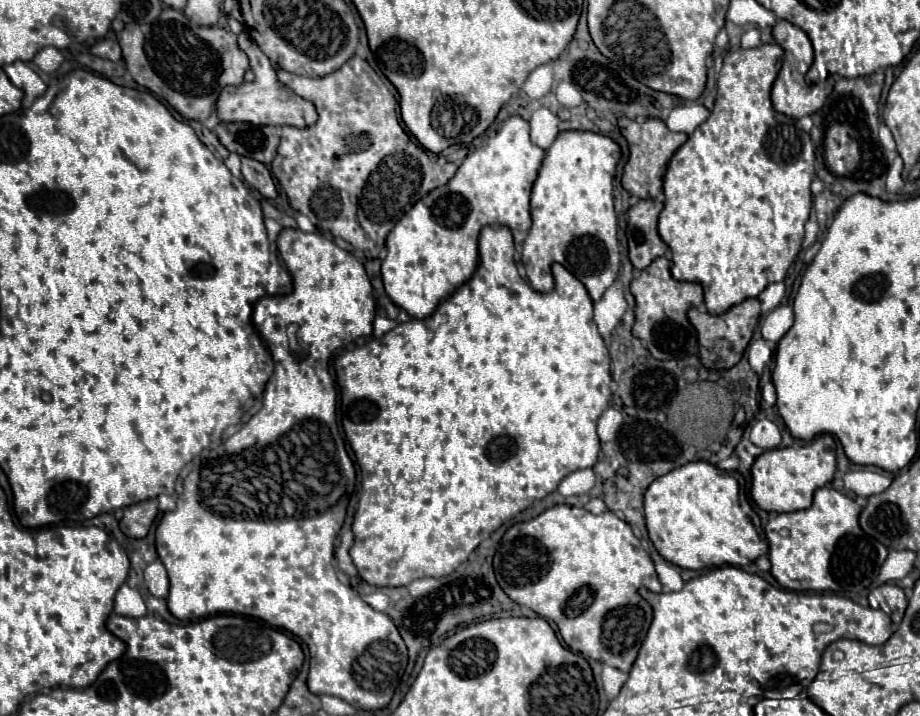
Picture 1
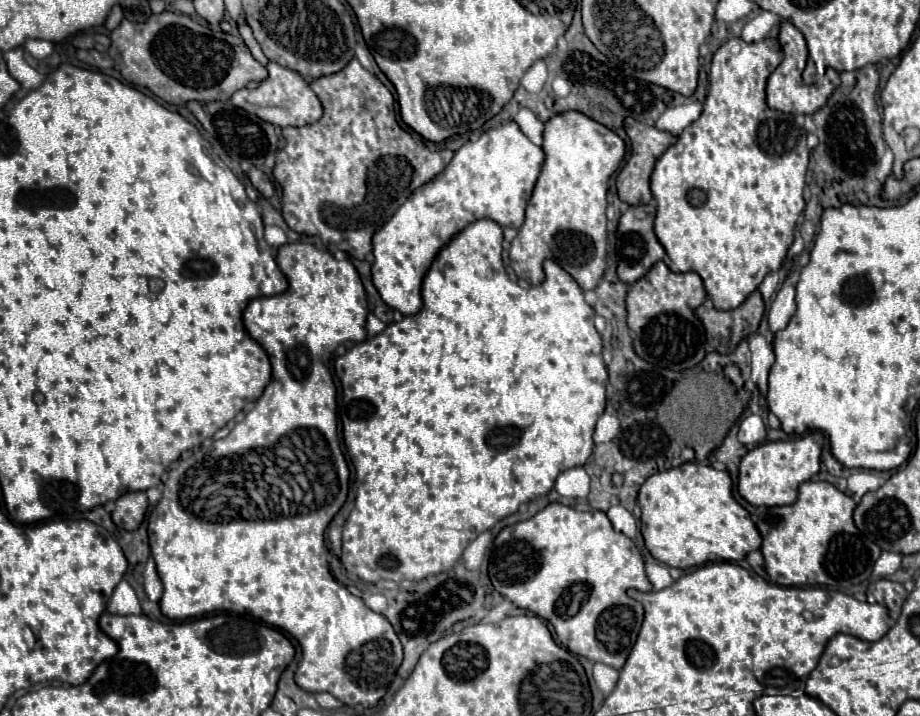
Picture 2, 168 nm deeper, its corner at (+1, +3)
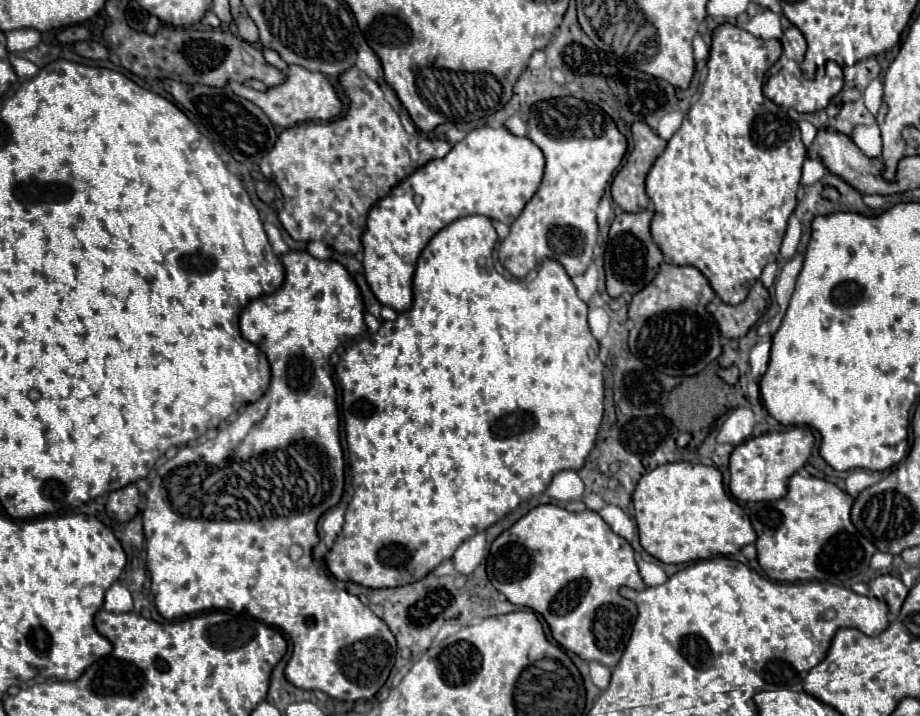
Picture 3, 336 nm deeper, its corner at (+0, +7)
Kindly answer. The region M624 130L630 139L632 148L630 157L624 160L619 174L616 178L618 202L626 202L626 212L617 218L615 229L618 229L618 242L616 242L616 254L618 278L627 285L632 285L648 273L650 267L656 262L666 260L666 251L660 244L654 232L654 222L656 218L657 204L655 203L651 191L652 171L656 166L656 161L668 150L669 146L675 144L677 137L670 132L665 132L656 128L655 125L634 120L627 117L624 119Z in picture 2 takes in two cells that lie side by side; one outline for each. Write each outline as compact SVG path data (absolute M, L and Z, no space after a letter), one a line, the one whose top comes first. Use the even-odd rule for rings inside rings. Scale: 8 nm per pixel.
M631 117L624 119L624 130L626 130L625 133L630 142L632 142L632 148L630 157L627 157L620 169L618 169L619 174L615 183L617 196L619 196L618 202L622 203L624 200L626 206L648 204L654 200L650 181L656 161L668 150L669 146L675 144L677 137L670 134L670 132L656 128L653 124L640 122Z
M653 200L648 204L638 204L626 206L626 212L617 218L615 229L618 229L618 242L616 242L616 254L618 278L627 285L632 285L648 273L650 267L656 262L666 260L666 251L660 244L654 232L654 222L656 218L657 204Z

